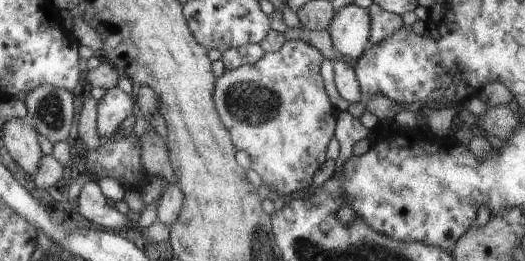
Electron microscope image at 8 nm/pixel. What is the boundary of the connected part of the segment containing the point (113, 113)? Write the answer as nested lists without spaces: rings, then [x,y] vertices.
[[[116,86],[104,92],[102,99],[97,101],[96,109],[97,132],[102,143],[112,139],[116,128],[132,113],[133,105],[130,94],[122,92]]]

